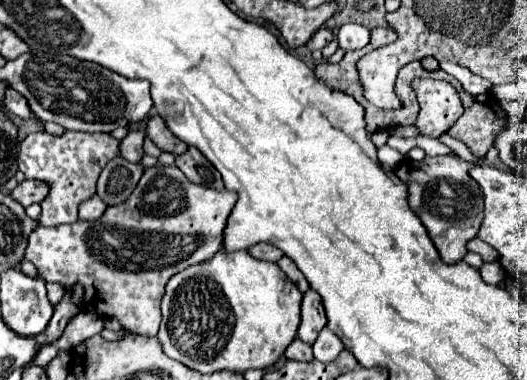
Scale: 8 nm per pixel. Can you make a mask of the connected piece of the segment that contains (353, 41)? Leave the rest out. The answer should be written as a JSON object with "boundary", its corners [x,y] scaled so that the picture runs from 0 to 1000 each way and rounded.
{"boundary":[[[653,63],[653,68],[645,68],[638,105],[653,137],[683,132],[702,111],[702,79],[683,63]]]}

